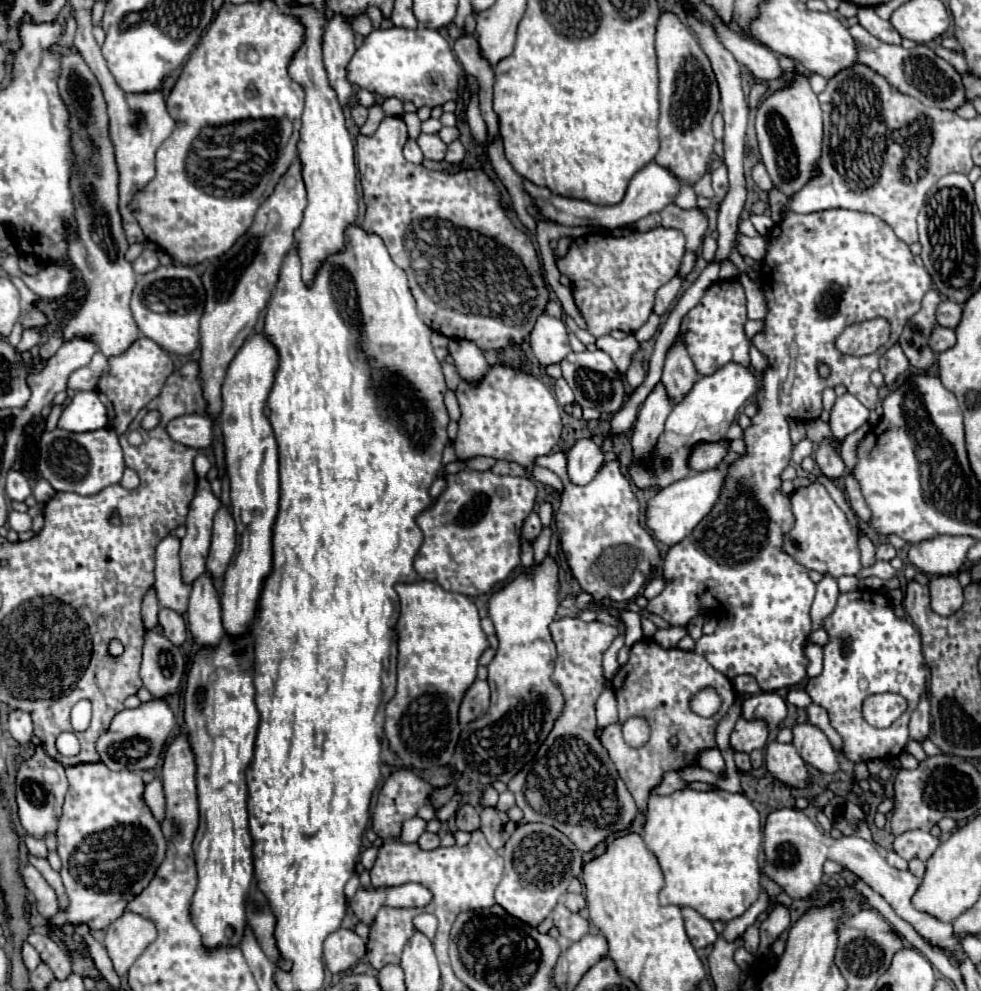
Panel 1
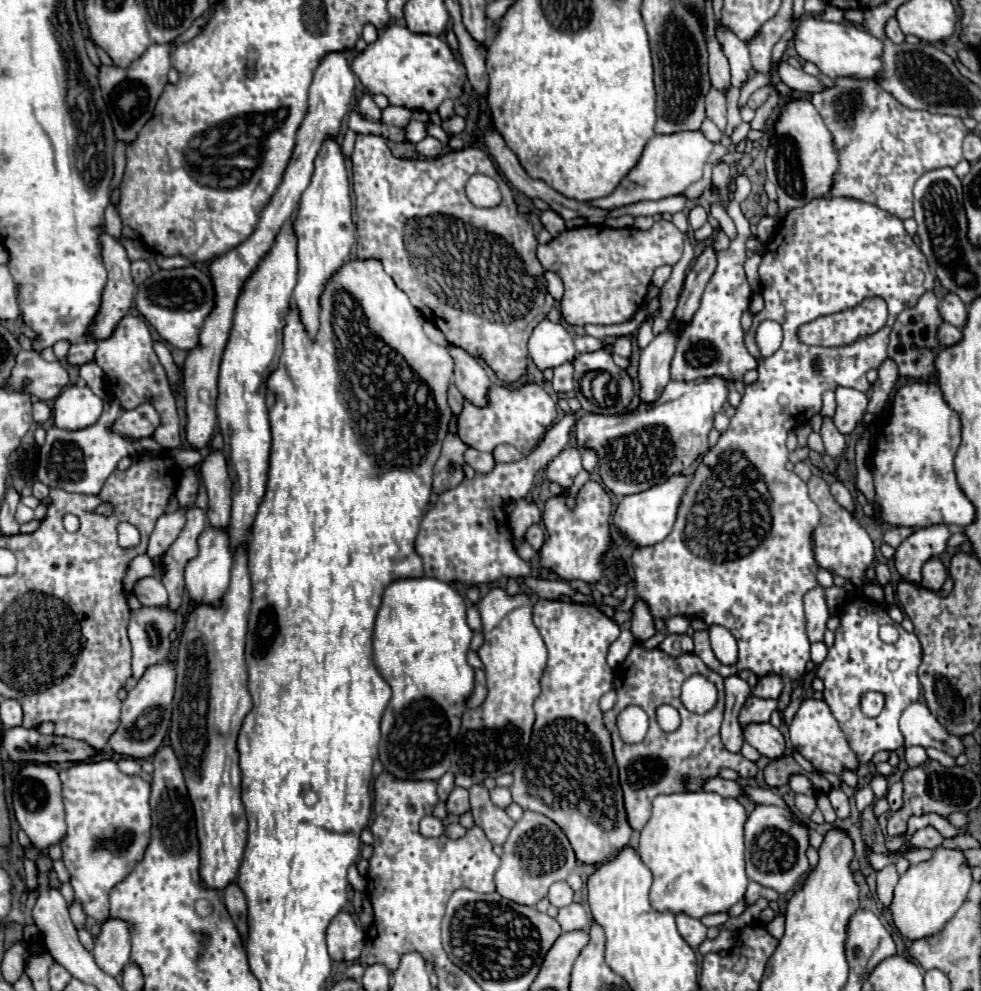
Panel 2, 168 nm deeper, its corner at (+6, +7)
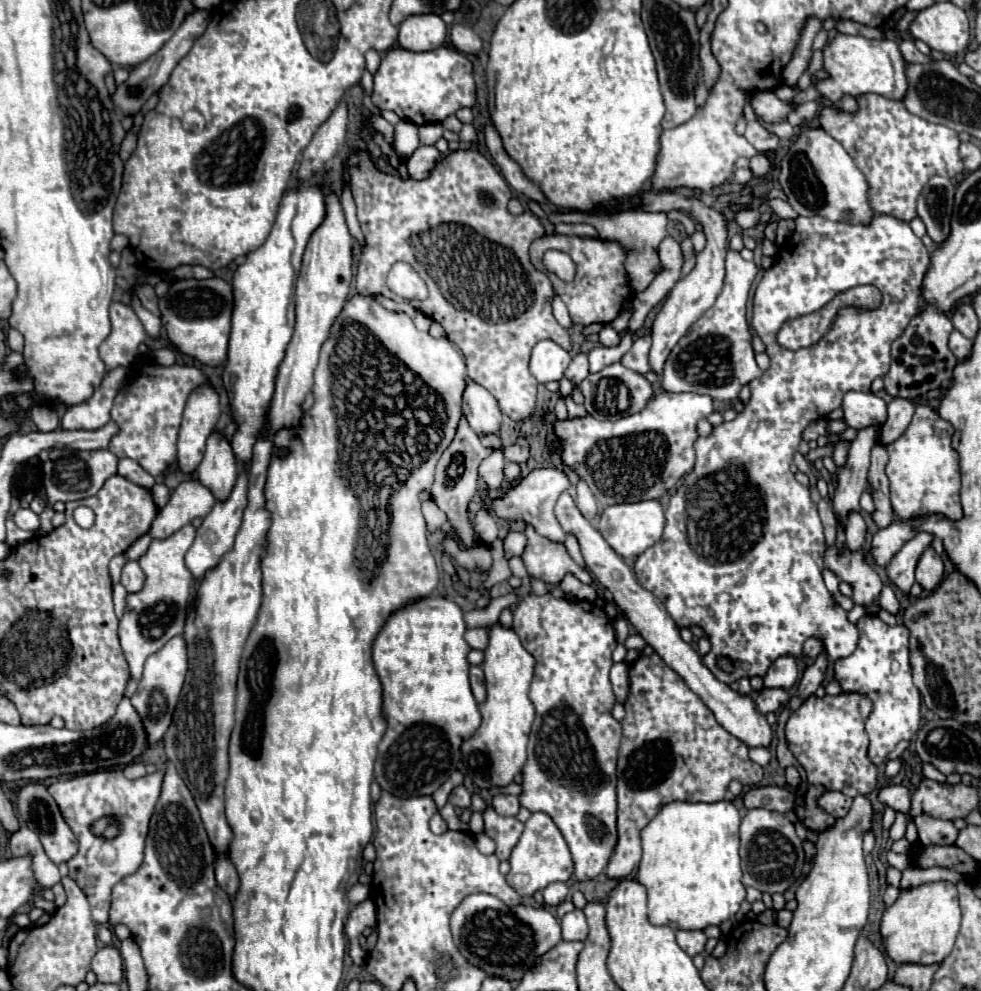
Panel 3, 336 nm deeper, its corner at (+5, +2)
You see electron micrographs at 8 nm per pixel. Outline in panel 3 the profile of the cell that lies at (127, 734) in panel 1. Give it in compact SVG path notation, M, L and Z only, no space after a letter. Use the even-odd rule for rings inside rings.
M173 636L173 640L169 640L159 652L149 656L149 660L145 662L143 678L139 682L137 692L131 696L131 702L143 720L143 726L149 734L147 736L149 744L161 740L163 734L167 732L173 710L177 706L179 694L183 688L183 682L185 682L185 674L187 674L187 644L185 644L183 636Z

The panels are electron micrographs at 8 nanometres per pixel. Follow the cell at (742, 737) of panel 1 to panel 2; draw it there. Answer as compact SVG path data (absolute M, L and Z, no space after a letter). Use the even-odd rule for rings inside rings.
M750 695L738 715L738 723L742 727L746 727L748 723L768 723L772 711L776 711L778 701L774 699L758 699L754 695Z

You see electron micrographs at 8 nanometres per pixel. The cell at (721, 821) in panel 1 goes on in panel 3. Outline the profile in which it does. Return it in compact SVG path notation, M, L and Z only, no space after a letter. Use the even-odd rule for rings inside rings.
M673 802L661 808L661 812L643 828L641 844L643 858L637 870L637 882L647 888L649 922L655 926L669 926L673 930L705 930L707 926L719 926L733 918L745 900L745 886L741 884L739 864L739 812L727 802L693 804Z

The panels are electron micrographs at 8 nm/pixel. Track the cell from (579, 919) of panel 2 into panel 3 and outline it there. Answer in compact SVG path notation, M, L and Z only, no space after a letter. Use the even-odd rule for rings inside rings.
M573 910L563 916L561 920L563 940L579 940L583 942L587 938L587 920L583 910Z

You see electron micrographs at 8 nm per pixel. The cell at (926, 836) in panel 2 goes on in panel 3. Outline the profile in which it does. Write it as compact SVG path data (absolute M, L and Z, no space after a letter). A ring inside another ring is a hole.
M915 816L921 844L955 844L959 830L951 820L941 820L933 816Z

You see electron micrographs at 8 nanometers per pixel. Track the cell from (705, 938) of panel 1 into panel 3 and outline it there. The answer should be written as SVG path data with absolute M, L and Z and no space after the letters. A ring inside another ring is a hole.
M677 930L677 944L689 956L697 956L705 950L707 936L701 930Z

